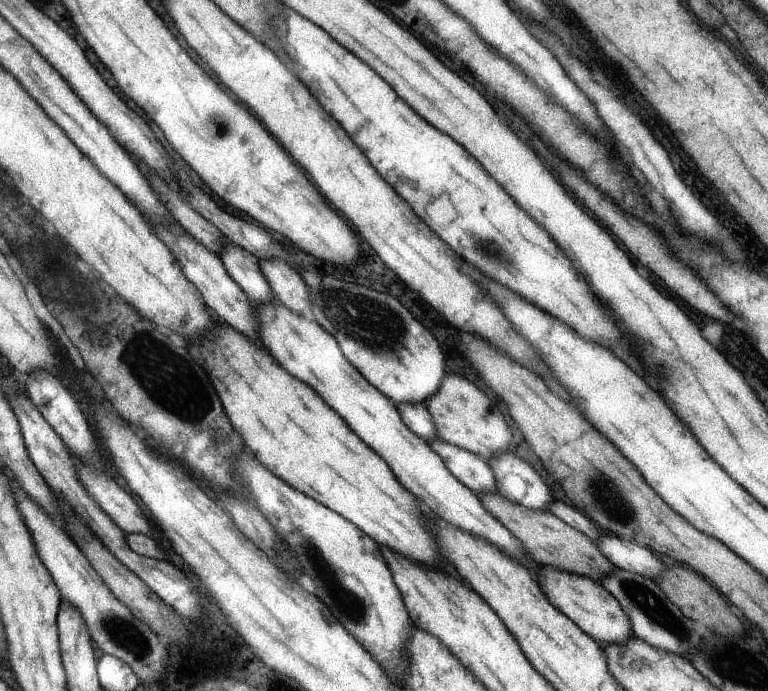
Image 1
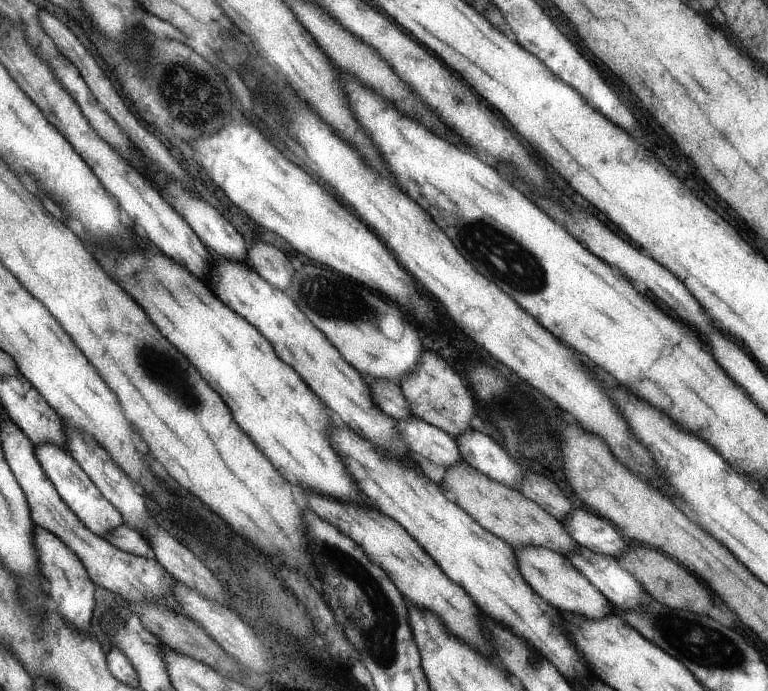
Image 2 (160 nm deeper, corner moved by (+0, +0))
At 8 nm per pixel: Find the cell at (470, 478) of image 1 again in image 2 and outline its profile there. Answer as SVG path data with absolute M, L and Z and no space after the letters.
M414 415L404 420L394 420L397 422L399 433L412 453L421 454L424 458L429 458L446 469L464 461L455 438L447 432Z

